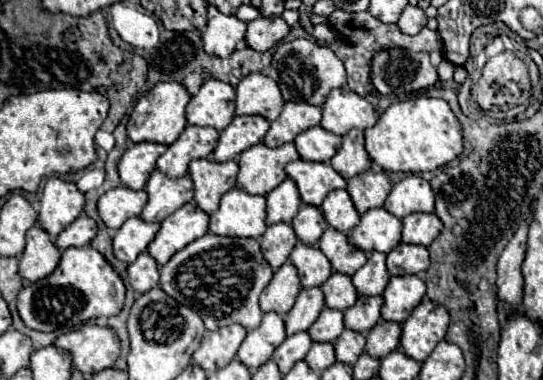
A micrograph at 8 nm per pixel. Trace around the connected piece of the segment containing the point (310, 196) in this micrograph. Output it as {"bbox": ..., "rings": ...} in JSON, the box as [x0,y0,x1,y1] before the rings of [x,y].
{"bbox":[285,159,347,207],"rings":[[[297,159],[285,167],[285,173],[295,181],[305,205],[319,207],[329,191],[347,187],[347,181],[327,163]]]}

